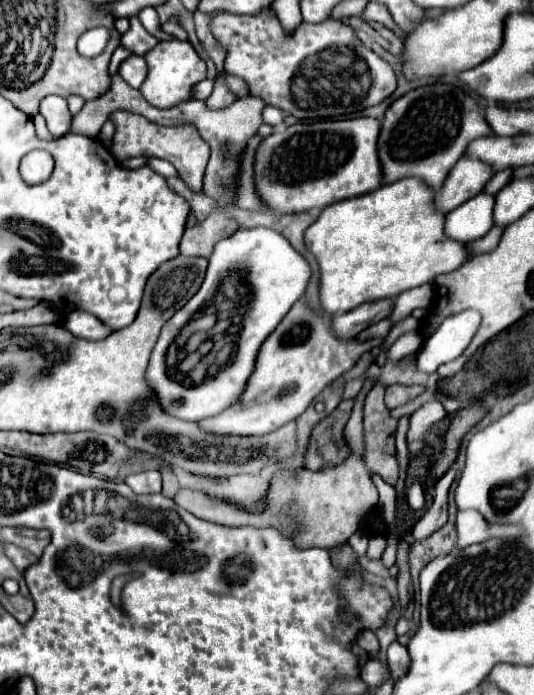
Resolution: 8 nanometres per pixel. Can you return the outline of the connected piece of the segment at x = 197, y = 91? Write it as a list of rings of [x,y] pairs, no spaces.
[[[206,78],[194,87],[194,91],[192,91],[194,99],[206,100],[206,97],[212,93],[212,89],[214,89],[214,81]]]

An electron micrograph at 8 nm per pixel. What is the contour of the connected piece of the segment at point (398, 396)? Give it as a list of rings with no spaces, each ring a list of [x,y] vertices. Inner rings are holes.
[[[390,385],[386,389],[386,403],[388,407],[400,407],[410,403],[412,399],[416,399],[418,395],[424,393],[424,385]]]

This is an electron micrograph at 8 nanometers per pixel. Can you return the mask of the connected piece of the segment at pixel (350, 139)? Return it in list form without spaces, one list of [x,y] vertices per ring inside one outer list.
[[[370,117],[348,119],[348,121],[316,121],[316,123],[296,123],[286,129],[276,129],[266,137],[254,155],[254,185],[256,193],[272,213],[304,213],[310,209],[324,209],[336,201],[366,195],[382,185],[382,173],[376,155],[376,139],[380,131],[380,121]]]

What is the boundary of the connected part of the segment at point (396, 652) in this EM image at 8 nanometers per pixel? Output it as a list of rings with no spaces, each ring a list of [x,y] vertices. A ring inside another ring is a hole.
[[[394,641],[388,647],[388,665],[390,665],[390,671],[392,671],[392,679],[402,677],[408,669],[408,663],[410,663],[410,657],[408,657],[406,647],[400,645],[398,641]]]

